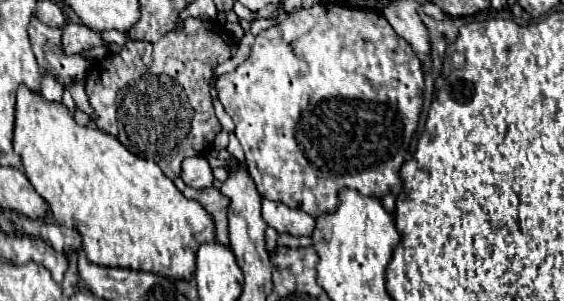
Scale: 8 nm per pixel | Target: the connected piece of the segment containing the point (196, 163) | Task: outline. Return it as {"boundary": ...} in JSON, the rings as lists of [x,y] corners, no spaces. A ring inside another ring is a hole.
{"boundary":[[[188,157],[182,163],[182,179],[188,187],[204,189],[214,183],[212,167],[206,157]]]}

